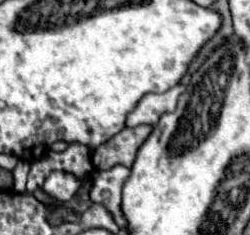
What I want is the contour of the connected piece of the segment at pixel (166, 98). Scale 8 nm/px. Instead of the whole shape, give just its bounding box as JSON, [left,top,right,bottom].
[127,84,185,128]

